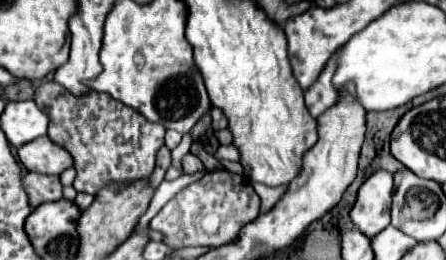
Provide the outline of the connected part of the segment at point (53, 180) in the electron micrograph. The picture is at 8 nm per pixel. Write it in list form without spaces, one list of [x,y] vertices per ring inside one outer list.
[[[26,172],[22,176],[22,186],[28,194],[32,208],[38,208],[44,202],[54,202],[54,200],[62,198],[62,184],[60,184],[58,176]]]

